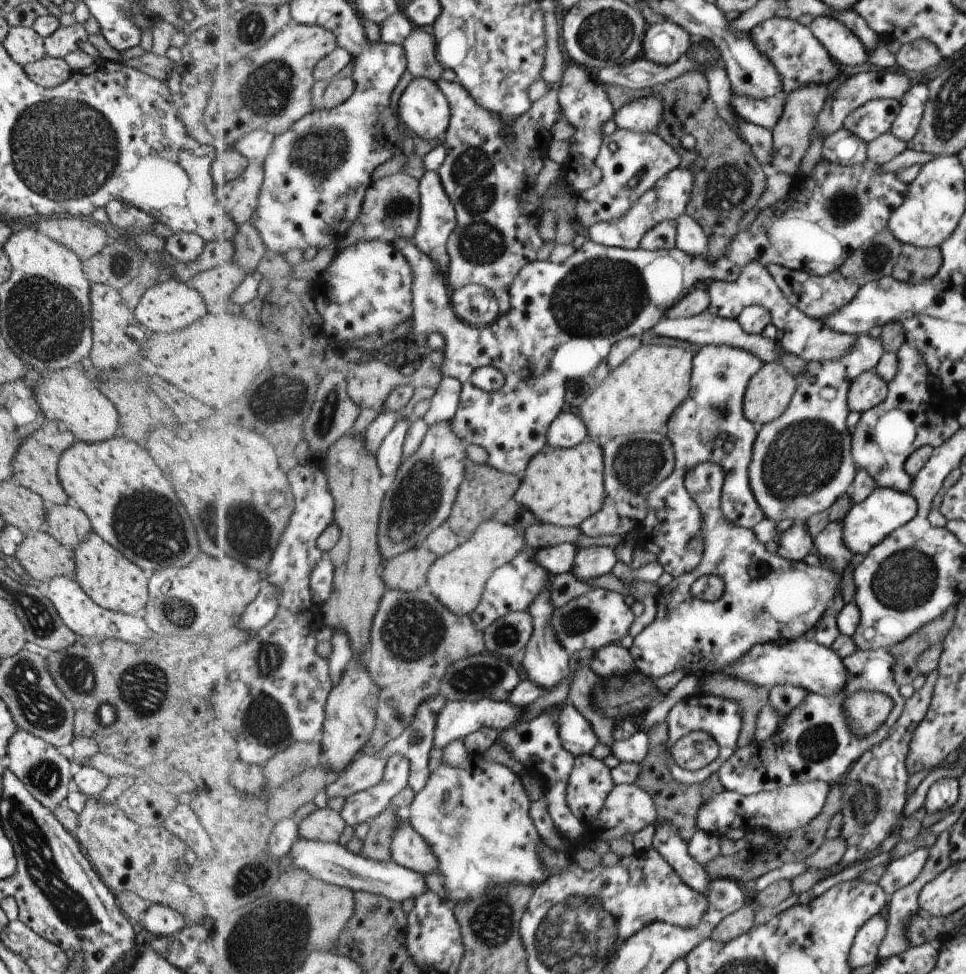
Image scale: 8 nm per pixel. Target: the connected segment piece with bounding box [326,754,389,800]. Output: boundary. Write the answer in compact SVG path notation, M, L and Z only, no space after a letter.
M365 754L353 760L326 790L330 798L346 800L359 792L378 786L387 772L388 759L380 754Z

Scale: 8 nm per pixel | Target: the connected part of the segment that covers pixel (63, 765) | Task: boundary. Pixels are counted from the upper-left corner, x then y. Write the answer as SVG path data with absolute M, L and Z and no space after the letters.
M15 728L15 732L9 736L9 742L7 742L7 748L5 748L5 757L9 759L6 769L23 784L23 788L41 806L52 812L53 808L64 803L68 790L72 787L72 776L69 772L70 761L59 754L51 744L29 734L29 732L25 732L25 730Z

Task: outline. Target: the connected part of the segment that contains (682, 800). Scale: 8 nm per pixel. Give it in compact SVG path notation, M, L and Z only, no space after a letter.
M666 719L653 726L651 730L646 730L649 742L645 761L640 764L641 771L636 784L649 792L654 797L657 804L658 819L669 822L673 828L679 830L681 838L690 841L699 830L699 810L705 806L707 800L713 800L713 796L725 792L725 786L720 780L719 774L709 776L704 783L684 784L673 778L672 772L667 764L666 743L668 741L668 725Z

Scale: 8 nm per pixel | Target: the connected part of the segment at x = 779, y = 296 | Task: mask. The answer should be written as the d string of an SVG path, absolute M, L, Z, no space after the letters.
M751 262L751 264L747 264L737 282L715 280L706 283L706 287L709 296L711 296L711 306L707 312L711 312L715 316L735 320L749 306L759 305L767 308L771 312L772 324L777 329L778 341L781 342L786 353L796 355L807 362L824 362L847 356L855 348L855 342L859 340L857 335L831 330L823 320L811 318L801 312L797 306L793 307L793 304L787 300L783 290L778 288L777 282L762 263Z

